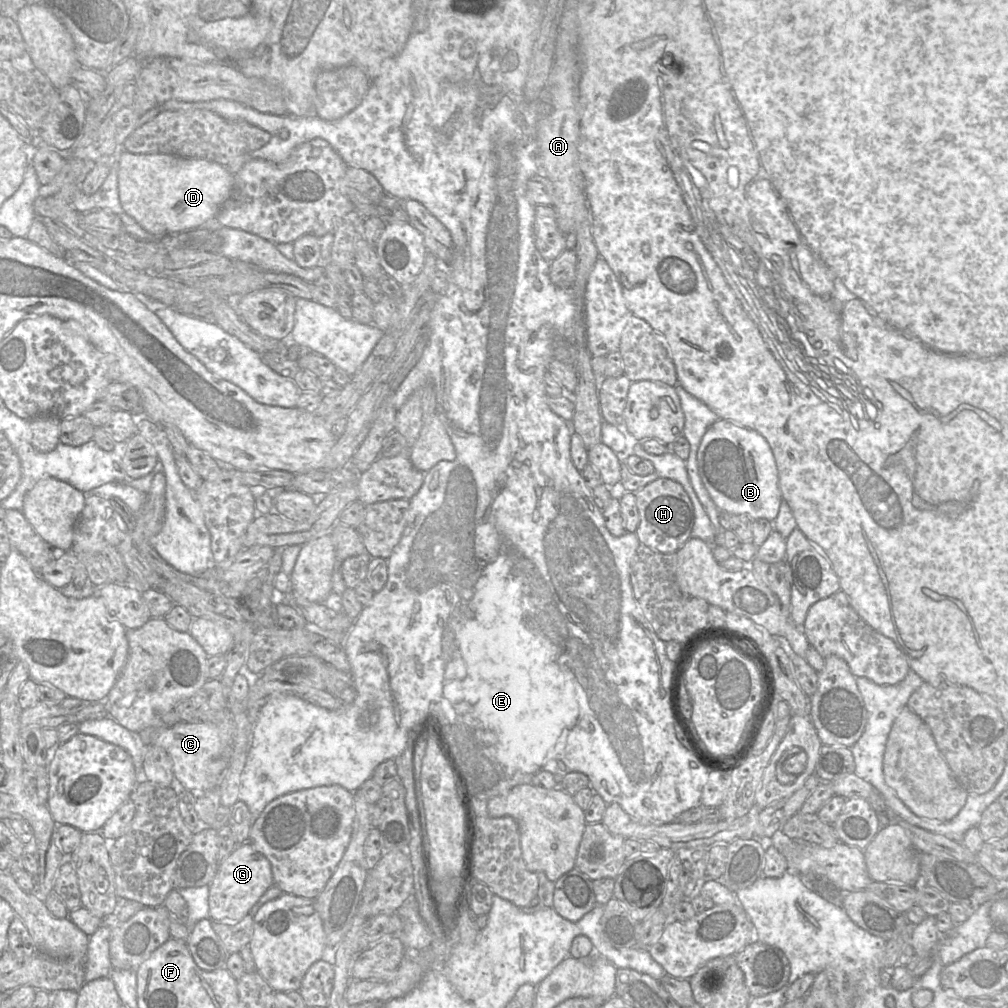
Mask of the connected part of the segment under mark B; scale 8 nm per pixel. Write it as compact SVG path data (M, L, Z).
M719 419L702 437L697 451L702 482L719 511L773 522L783 500L776 459L766 438L734 421Z

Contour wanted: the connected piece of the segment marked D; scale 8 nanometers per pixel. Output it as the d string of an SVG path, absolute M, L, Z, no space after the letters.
M120 148L118 192L121 206L155 236L196 228L214 219L234 186L235 175L217 162L162 153L133 154Z

